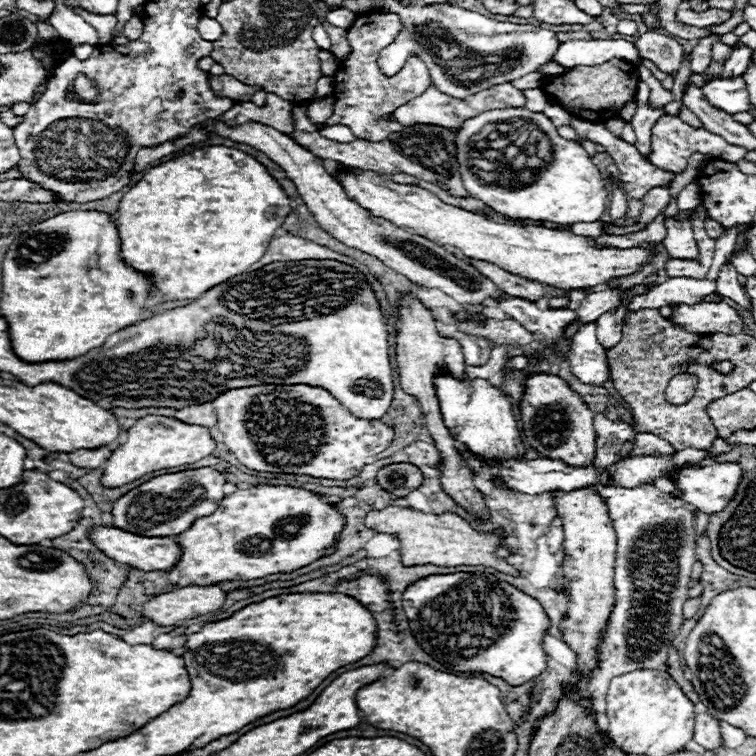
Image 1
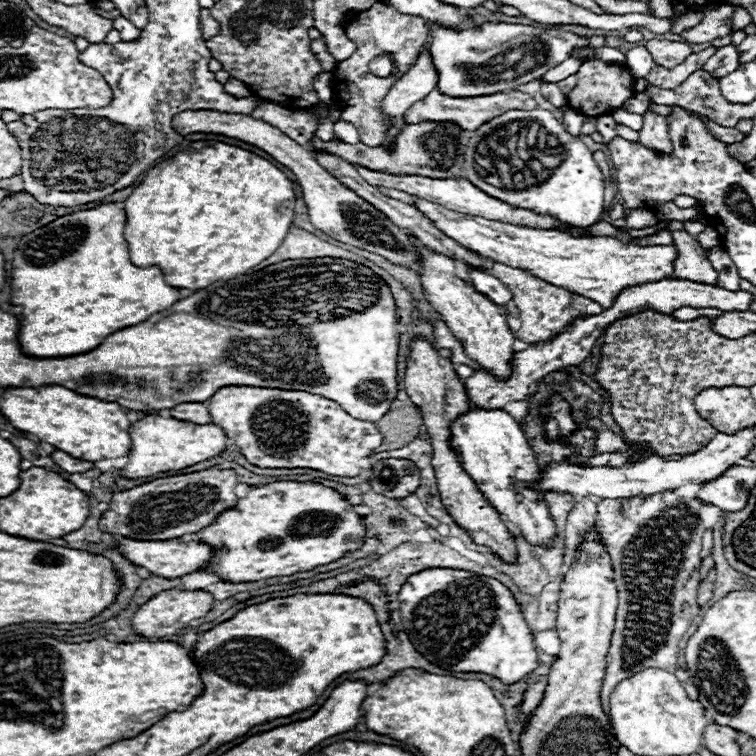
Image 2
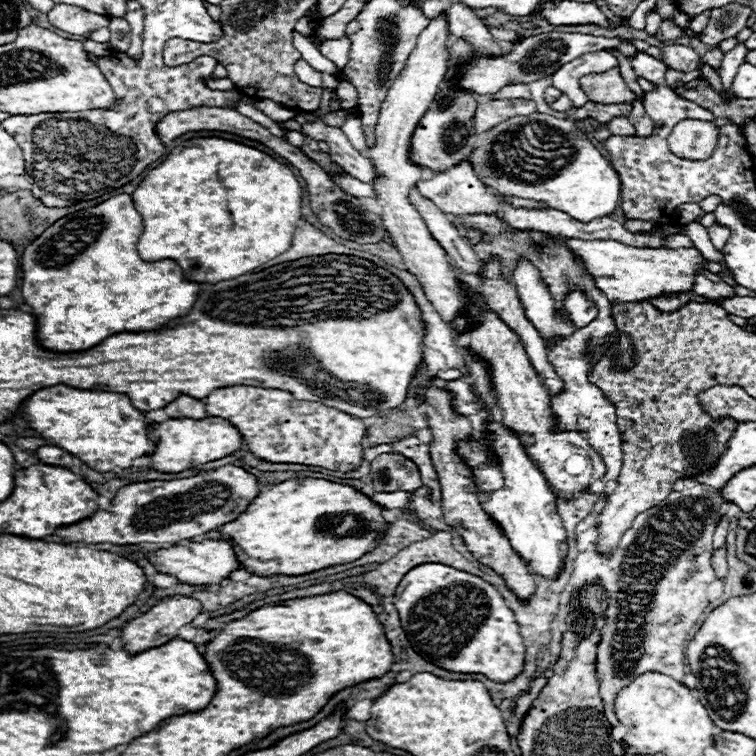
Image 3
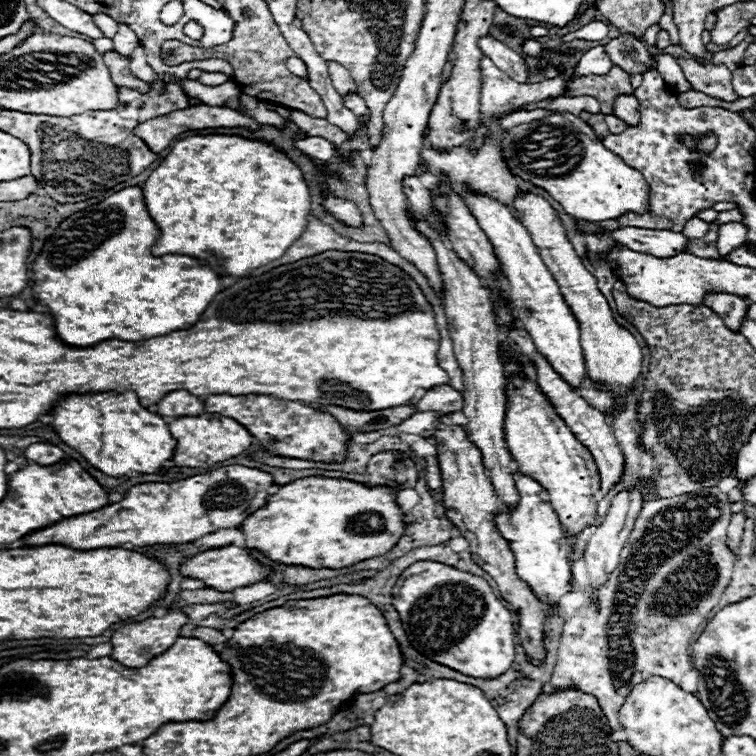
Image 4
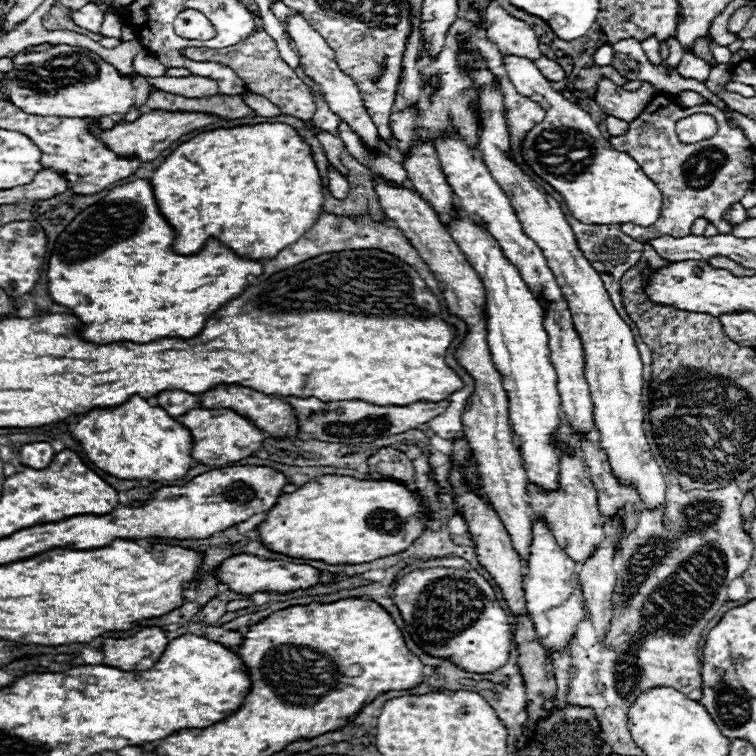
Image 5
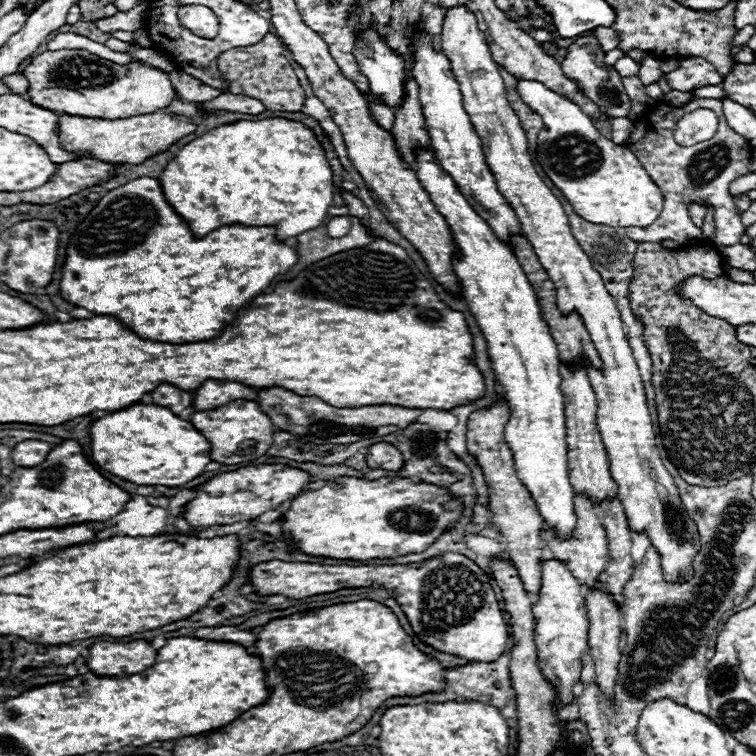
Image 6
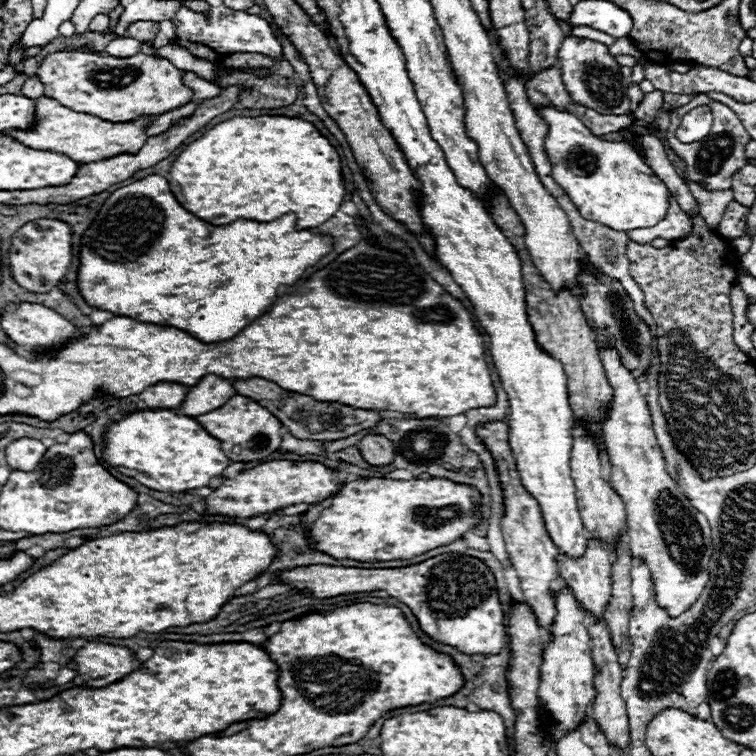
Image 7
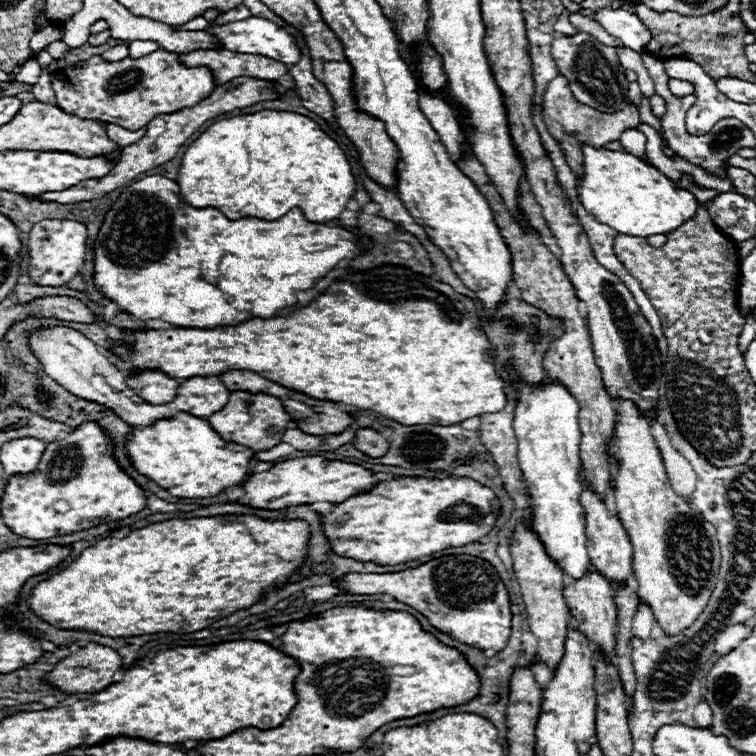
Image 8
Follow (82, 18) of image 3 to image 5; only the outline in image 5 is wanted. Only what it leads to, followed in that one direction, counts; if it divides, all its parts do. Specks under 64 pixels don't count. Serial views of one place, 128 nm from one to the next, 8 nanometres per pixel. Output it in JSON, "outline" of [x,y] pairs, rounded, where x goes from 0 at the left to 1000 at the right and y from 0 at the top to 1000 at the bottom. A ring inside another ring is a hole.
{"outline":[[[140,19],[138,29],[135,29],[135,37],[132,37],[132,45],[135,48],[143,48],[143,50],[160,50],[160,40],[163,33],[156,29],[156,21],[151,19]]]}

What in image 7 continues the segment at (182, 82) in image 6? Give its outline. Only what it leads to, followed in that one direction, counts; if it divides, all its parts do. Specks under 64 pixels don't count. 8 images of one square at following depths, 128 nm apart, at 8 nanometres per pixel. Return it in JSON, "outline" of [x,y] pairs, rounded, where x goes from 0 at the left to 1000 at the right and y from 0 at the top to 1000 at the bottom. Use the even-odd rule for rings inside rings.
{"outline":[[[246,95],[243,108],[257,119],[257,132],[270,132],[270,130],[280,130],[280,127],[291,124],[291,116],[286,111],[278,111],[278,108],[267,106],[257,95]]]}

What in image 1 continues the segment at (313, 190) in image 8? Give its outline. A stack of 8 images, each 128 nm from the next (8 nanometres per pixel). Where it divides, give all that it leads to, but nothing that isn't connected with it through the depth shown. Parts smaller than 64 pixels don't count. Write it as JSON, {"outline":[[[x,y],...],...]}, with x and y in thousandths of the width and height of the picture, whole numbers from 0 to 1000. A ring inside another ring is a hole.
{"outline":[[[270,193],[270,196],[259,196],[251,204],[228,209],[212,220],[198,222],[190,235],[161,262],[159,272],[156,272],[156,307],[159,307],[159,333],[161,333],[161,344],[175,352],[177,357],[185,360],[206,360],[206,384],[220,389],[225,397],[257,397],[262,392],[267,392],[272,384],[278,384],[286,376],[299,373],[302,368],[310,368],[315,362],[320,362],[328,352],[333,352],[336,347],[341,347],[349,333],[354,331],[357,317],[365,312],[368,302],[376,296],[378,286],[384,283],[384,262],[381,257],[376,257],[373,246],[368,243],[365,235],[360,235],[352,225],[349,217],[344,217],[339,209],[333,209],[331,204],[312,198],[312,196],[302,196],[302,193]]]}

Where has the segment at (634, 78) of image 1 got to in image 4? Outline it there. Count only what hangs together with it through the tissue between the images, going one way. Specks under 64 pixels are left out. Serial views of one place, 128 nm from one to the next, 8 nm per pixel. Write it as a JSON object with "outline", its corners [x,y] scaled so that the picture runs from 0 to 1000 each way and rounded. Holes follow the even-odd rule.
{"outline":[[[812,87],[804,98],[765,101],[751,111],[751,127],[783,127],[791,132],[796,151],[810,148],[810,135],[817,124],[836,124],[833,98]]]}

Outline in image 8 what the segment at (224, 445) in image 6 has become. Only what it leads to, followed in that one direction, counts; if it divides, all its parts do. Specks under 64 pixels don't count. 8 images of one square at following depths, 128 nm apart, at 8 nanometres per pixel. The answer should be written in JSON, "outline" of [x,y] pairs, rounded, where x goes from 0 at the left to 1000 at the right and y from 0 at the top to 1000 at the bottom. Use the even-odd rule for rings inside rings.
{"outline":[[[307,519],[296,542],[280,548],[275,558],[296,582],[307,582],[312,587],[323,587],[339,598],[347,598],[373,585],[373,577],[381,569],[386,553],[378,550],[378,540],[373,537],[370,526],[333,519]]]}

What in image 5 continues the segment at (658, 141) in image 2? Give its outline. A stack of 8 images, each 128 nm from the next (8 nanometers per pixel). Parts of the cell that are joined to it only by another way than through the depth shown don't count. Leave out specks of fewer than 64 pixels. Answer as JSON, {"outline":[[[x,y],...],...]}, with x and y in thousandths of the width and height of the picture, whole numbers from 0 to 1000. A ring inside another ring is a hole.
{"outline":[[[791,106],[791,122],[786,132],[799,151],[836,161],[854,143],[857,132],[865,130],[865,124],[868,119],[860,108],[849,108],[847,119],[831,122],[823,114],[810,111],[810,106]]]}

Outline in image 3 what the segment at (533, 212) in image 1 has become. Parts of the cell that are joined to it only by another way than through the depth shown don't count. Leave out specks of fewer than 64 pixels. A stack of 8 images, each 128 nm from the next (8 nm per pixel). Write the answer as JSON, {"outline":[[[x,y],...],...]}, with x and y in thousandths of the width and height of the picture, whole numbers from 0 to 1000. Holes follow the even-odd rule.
{"outline":[[[746,156],[746,169],[738,169],[738,175],[743,180],[749,180],[749,185],[762,198],[759,212],[754,217],[749,217],[743,225],[738,225],[738,238],[720,238],[714,243],[701,243],[693,238],[659,238],[659,241],[651,238],[651,243],[648,243],[648,238],[638,238],[638,241],[651,246],[661,257],[669,257],[669,259],[717,265],[728,275],[749,280],[767,294],[780,294],[780,291],[794,288],[794,286],[807,286],[820,267],[820,257],[823,257],[820,233],[815,230],[810,217],[786,196],[786,190],[775,183],[775,177],[762,169],[759,159]]]}

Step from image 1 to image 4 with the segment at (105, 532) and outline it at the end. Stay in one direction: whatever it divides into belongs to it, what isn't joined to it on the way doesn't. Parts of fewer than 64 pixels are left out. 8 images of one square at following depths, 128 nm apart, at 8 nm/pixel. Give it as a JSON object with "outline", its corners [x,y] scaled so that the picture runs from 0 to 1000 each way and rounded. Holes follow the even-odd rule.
{"outline":[[[296,722],[296,725],[288,725],[288,728],[272,728],[272,730],[257,735],[254,741],[246,741],[238,749],[238,757],[243,762],[257,765],[257,767],[272,770],[283,780],[302,783],[302,780],[310,780],[310,778],[323,778],[323,775],[331,775],[331,772],[339,772],[339,770],[349,770],[360,759],[360,751],[349,749],[339,738],[333,738],[325,725]]]}

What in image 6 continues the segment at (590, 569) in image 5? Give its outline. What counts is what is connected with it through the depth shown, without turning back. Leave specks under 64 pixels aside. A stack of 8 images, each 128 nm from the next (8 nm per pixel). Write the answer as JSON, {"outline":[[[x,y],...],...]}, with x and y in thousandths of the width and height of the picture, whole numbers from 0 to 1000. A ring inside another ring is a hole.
{"outline":[[[791,772],[788,778],[783,778],[775,786],[775,810],[778,810],[778,852],[780,852],[780,862],[783,862],[783,873],[786,873],[786,892],[788,892],[788,902],[794,907],[794,913],[804,921],[812,923],[812,905],[815,905],[815,894],[817,894],[817,876],[820,876],[820,860],[817,860],[817,849],[820,849],[820,828],[823,828],[823,812],[817,807],[817,802],[812,799],[810,788],[802,786],[796,780],[796,772]]]}

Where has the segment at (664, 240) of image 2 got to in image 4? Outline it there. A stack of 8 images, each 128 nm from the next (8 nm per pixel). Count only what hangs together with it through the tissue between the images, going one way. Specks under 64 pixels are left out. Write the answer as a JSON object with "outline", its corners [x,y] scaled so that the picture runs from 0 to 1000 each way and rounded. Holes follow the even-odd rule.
{"outline":[[[939,296],[939,304],[931,315],[911,316],[910,335],[929,341],[958,343],[958,340],[950,339],[947,320],[944,320],[950,315],[950,302],[952,302],[950,296]]]}

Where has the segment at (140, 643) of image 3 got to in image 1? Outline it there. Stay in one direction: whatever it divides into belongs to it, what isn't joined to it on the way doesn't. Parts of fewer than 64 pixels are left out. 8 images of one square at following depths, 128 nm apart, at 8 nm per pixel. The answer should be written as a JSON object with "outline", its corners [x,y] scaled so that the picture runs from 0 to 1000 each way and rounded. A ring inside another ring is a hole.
{"outline":[[[246,775],[212,786],[190,799],[188,815],[209,828],[235,828],[243,820],[288,807],[299,786],[288,775]]]}

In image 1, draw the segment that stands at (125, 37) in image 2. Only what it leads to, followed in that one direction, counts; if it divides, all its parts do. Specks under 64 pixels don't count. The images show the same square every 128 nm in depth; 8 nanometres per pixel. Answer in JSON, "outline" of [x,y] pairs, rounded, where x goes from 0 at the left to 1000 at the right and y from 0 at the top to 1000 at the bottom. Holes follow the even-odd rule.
{"outline":[[[175,21],[164,37],[161,37],[161,45],[169,50],[169,53],[180,53],[188,48],[188,26],[183,21]]]}

